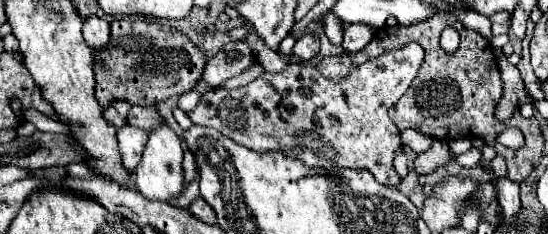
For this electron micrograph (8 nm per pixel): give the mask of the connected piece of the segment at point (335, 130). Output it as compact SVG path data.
M407 43L401 49L387 51L367 63L357 65L347 77L333 83L331 79L323 79L321 73L311 63L291 63L283 73L263 73L255 81L245 87L227 91L213 89L207 91L199 105L189 113L195 125L207 125L217 129L223 137L233 139L235 143L253 149L257 153L273 153L281 151L287 157L295 157L303 161L307 167L321 169L325 173L335 175L337 167L345 169L367 169L381 185L391 189L399 189L401 177L393 167L393 159L397 151L403 147L401 133L389 119L387 111L395 101L401 99L405 89L415 79L421 63L423 63L423 47L417 43Z

